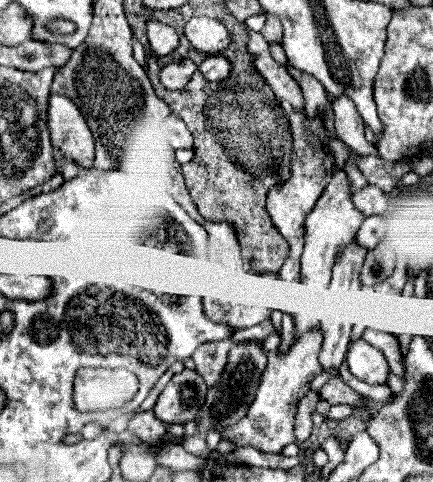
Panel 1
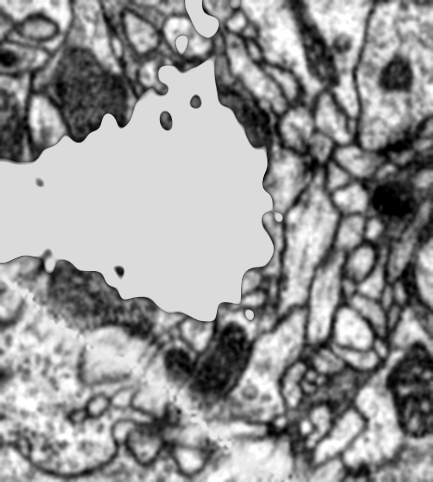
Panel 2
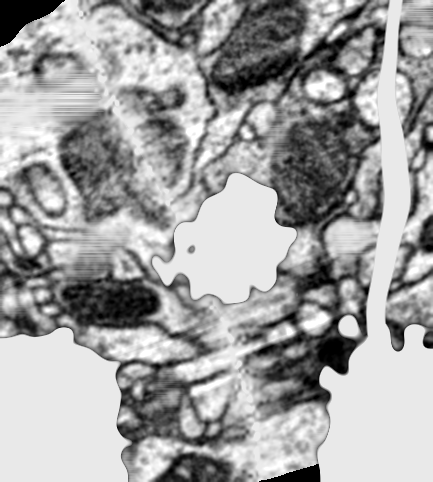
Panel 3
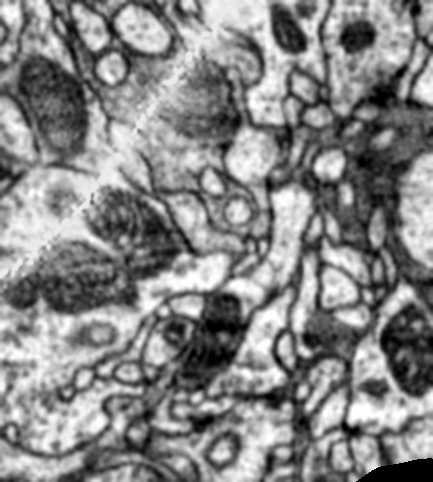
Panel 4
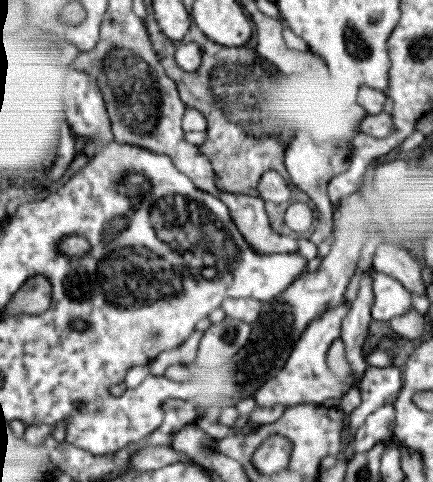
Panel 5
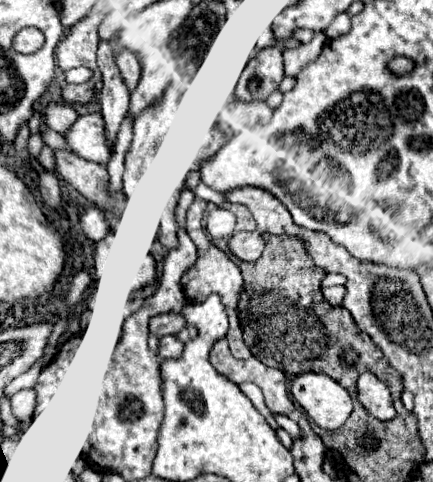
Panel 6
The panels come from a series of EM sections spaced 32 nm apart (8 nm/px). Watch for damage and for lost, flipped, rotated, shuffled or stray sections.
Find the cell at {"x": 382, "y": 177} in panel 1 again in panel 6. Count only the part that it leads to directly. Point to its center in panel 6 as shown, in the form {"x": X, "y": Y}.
{"x": 167, "y": 324}

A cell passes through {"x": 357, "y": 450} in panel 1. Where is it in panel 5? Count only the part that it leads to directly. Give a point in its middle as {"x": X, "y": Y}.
{"x": 380, "y": 426}

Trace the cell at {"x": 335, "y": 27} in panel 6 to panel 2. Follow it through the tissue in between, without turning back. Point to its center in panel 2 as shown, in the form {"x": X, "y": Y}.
{"x": 97, "y": 405}

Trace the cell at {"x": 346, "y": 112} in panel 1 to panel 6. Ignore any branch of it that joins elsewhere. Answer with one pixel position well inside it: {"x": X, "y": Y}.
{"x": 170, "y": 347}

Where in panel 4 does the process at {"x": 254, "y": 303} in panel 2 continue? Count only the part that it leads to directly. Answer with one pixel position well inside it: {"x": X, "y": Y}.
{"x": 249, "y": 261}

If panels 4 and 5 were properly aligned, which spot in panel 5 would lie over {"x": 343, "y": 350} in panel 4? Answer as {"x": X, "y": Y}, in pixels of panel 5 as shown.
{"x": 396, "y": 361}

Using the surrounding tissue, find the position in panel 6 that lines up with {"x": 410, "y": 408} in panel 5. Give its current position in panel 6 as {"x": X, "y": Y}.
{"x": 43, "y": 30}

